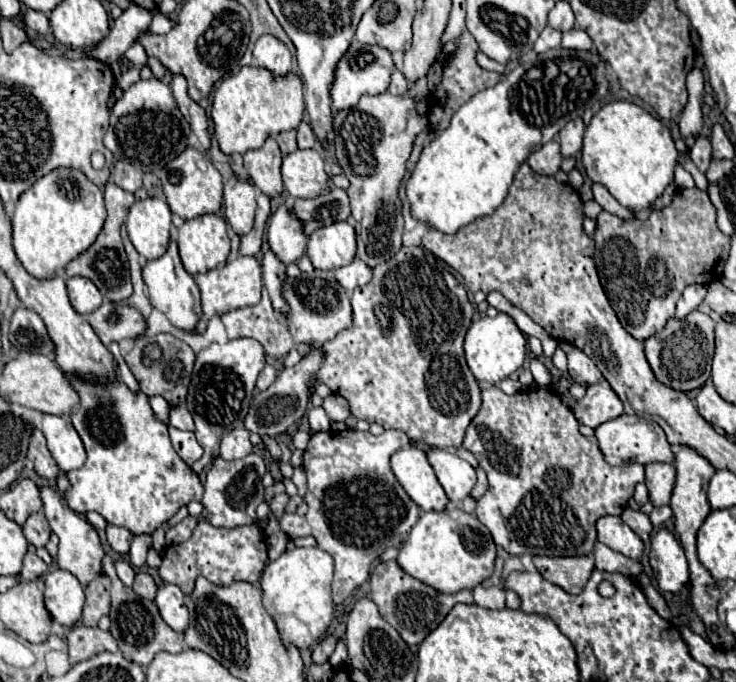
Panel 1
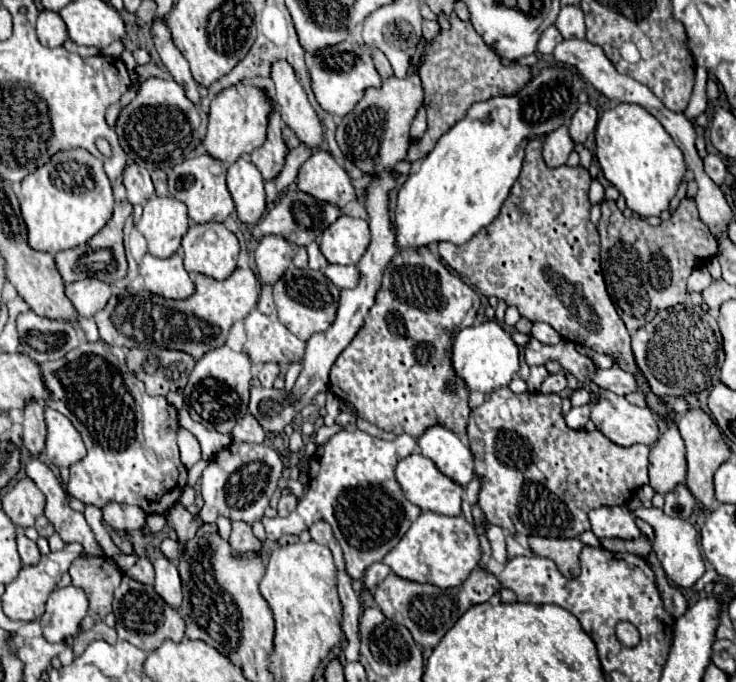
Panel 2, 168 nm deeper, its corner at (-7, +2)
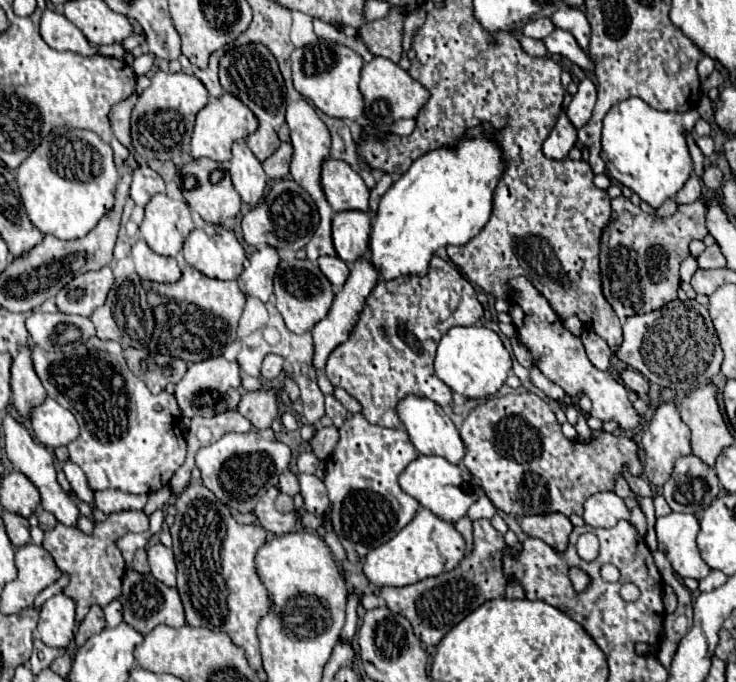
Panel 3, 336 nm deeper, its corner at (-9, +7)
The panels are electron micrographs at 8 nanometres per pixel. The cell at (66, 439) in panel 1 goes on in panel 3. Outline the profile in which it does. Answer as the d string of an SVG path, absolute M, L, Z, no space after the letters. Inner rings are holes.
M46 398L42 406L32 410L32 428L36 438L48 448L68 446L80 434L78 422L70 410L62 408L52 398Z

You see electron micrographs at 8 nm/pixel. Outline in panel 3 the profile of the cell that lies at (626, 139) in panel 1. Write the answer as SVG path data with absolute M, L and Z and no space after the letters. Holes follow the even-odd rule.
M628 98L624 102L618 102L610 108L610 112L604 118L604 130L602 130L602 160L606 162L608 174L618 180L620 184L628 186L632 192L636 192L646 204L650 204L654 210L658 210L668 198L674 198L676 192L684 186L684 182L690 178L692 172L692 160L688 154L684 132L694 128L694 122L698 120L696 110L688 112L660 112L650 108L640 98Z

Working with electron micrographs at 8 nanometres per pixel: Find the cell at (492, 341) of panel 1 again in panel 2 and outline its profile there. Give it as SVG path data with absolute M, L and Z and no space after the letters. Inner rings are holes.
M486 321L478 327L460 329L452 341L452 367L456 375L466 383L468 391L492 393L506 387L518 373L518 347L496 321Z

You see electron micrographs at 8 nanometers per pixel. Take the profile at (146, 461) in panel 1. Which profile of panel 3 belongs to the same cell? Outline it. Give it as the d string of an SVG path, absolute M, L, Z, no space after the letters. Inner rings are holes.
M94 336L78 346L74 352L46 352L40 346L32 350L34 370L46 388L48 396L54 398L60 406L70 410L80 426L80 438L68 444L70 462L78 464L88 478L88 486L96 490L116 488L130 494L152 494L166 486L172 474L184 464L186 458L186 440L182 436L182 414L178 410L176 398L166 390L152 394L146 384L136 378L124 356L120 344L98 342Z

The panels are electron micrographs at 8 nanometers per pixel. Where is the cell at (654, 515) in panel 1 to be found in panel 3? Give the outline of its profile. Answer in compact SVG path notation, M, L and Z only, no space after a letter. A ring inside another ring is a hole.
M692 454L676 462L670 480L662 488L662 494L674 512L690 512L696 516L710 506L718 492L720 486L714 468Z

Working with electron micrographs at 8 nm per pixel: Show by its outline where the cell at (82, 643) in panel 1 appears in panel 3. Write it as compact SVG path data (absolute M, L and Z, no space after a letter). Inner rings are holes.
M92 606L88 616L82 620L82 624L78 626L78 632L76 632L76 644L82 646L82 642L86 642L86 638L102 632L106 628L106 620L104 620L104 614L100 610L100 606Z

